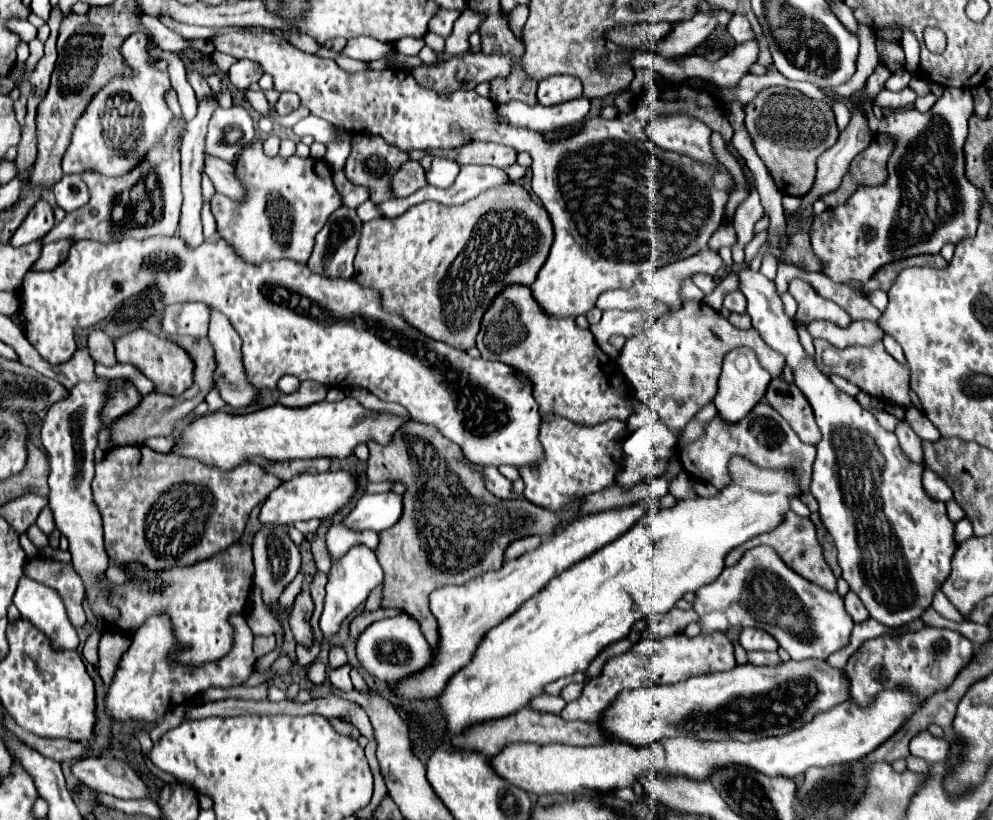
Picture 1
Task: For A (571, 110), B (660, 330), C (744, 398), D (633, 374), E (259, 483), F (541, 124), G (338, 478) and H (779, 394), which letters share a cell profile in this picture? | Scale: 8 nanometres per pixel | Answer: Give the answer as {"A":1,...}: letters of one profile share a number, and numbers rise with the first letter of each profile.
{"A":1,"B":2,"C":3,"D":2,"E":4,"F":1,"G":5,"H":6}

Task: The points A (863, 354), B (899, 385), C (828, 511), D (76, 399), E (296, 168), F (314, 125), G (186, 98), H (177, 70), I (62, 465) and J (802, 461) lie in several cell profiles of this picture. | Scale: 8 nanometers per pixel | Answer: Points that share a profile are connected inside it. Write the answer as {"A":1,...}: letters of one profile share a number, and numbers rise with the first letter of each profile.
{"A":1,"B":1,"C":2,"D":3,"E":4,"F":5,"G":6,"H":6,"I":3,"J":7}

